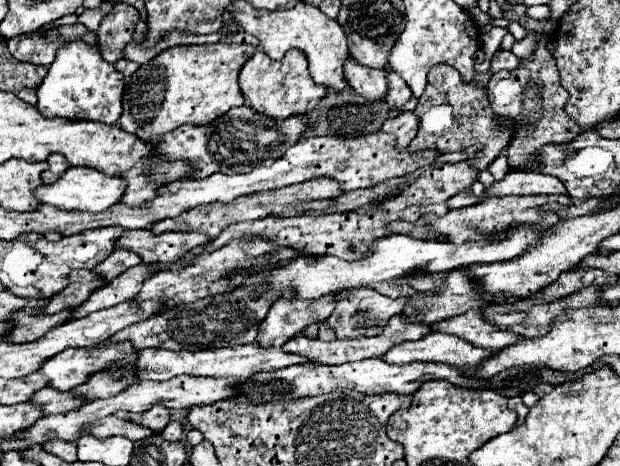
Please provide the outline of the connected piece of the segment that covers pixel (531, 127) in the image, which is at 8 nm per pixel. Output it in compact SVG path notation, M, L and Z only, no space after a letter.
M540 35L536 49L530 59L520 61L518 71L502 71L492 75L488 83L488 101L496 117L504 121L512 121L512 141L506 147L508 165L512 169L536 171L540 149L546 145L568 145L574 137L580 135L580 129L568 115L564 113L564 105L568 101L566 89L560 85L558 69L554 55L544 45L546 35Z

